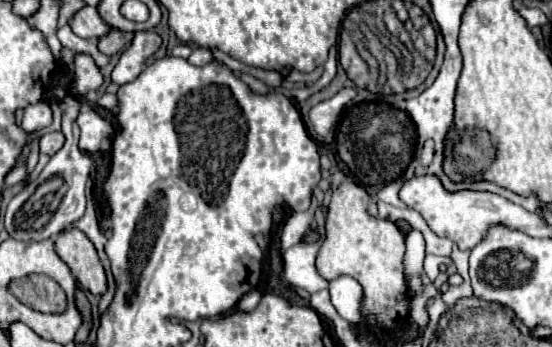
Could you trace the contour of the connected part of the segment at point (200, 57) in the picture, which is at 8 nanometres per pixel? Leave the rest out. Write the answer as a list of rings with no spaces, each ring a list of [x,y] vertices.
[[[194,48],[192,54],[190,54],[190,58],[188,58],[188,62],[196,64],[196,66],[202,66],[202,64],[206,64],[210,60],[212,60],[212,54],[206,48]]]

